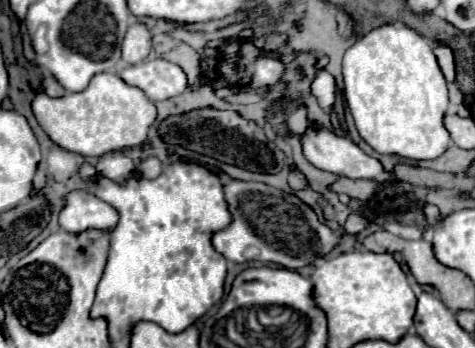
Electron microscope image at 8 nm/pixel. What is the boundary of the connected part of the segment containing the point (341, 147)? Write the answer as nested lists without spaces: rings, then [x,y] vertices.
[[[320,128],[320,130],[308,130],[300,138],[300,142],[304,148],[304,156],[320,170],[328,170],[336,176],[346,176],[346,178],[362,178],[362,180],[372,180],[372,182],[396,182],[394,172],[386,172],[376,158],[364,154],[350,138],[342,138],[342,136],[332,134],[326,128]]]

